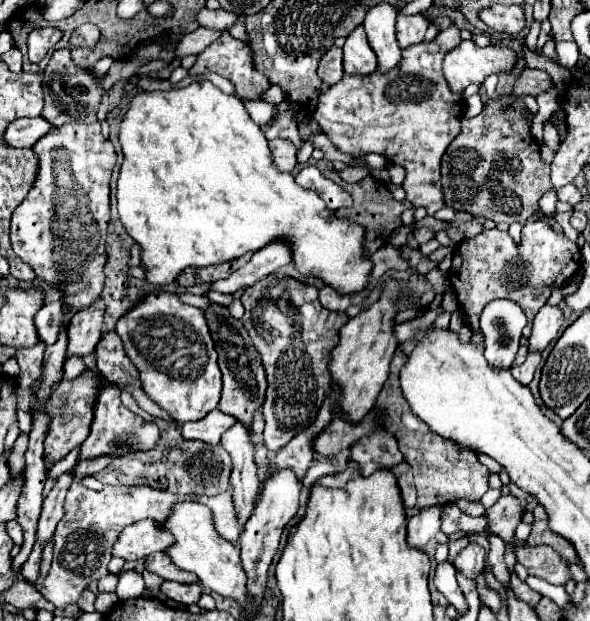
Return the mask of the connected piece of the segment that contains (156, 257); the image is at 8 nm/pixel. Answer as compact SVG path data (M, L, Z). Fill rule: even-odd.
M205 80L205 82L189 84L185 88L173 88L173 90L167 90L167 92L157 90L157 92L139 92L139 94L131 96L129 108L127 108L127 112L121 120L119 142L121 142L121 148L123 148L125 160L123 160L123 166L121 166L121 172L119 172L119 180L117 180L117 210L119 210L119 218L121 218L127 234L143 248L141 260L143 260L143 266L147 268L147 282L169 284L177 278L177 274L181 270L185 270L189 266L209 266L209 264L227 262L227 260L243 256L249 250L259 250L275 238L285 238L285 240L291 242L293 260L295 260L297 270L301 274L313 274L313 276L321 278L323 282L327 282L329 286L333 286L335 290L339 290L343 294L355 294L355 292L361 292L363 288L367 288L371 262L369 262L369 258L363 256L363 228L355 226L347 220L335 218L333 212L327 212L325 202L313 190L305 190L305 188L297 186L291 174L277 172L273 162L271 162L267 138L259 130L259 126L251 120L243 102L235 96L223 94L217 86L213 86L213 82Z

